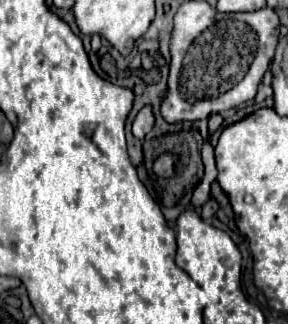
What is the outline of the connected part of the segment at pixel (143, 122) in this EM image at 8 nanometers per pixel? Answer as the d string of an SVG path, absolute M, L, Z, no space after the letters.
M145 106L145 108L139 112L139 116L135 118L131 132L133 132L133 136L135 136L137 140L143 141L145 134L147 134L151 128L153 128L153 112L151 112L149 106Z

